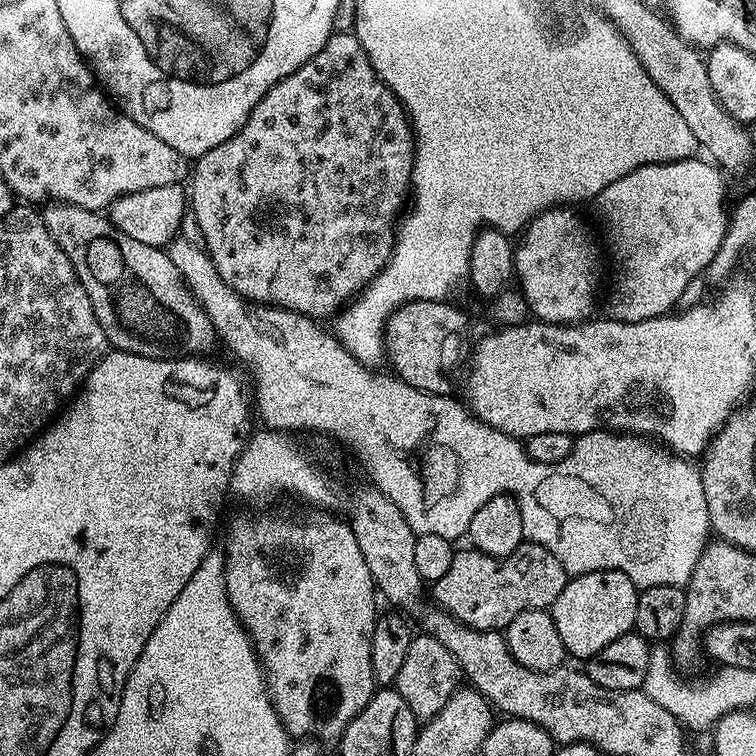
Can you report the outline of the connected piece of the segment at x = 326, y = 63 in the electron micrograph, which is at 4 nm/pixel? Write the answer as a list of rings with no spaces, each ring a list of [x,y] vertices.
[[[333,31],[326,46],[322,46],[322,50],[310,58],[310,62],[268,89],[243,126],[226,142],[222,142],[222,146],[214,146],[214,150],[198,157],[190,172],[190,214],[195,217],[198,226],[202,226],[204,248],[218,274],[222,274],[222,278],[236,293],[254,304],[285,308],[303,316],[311,316],[317,322],[323,321],[323,316],[335,317],[345,305],[357,299],[370,281],[388,265],[396,244],[398,221],[410,200],[412,167],[416,161],[416,138],[400,99],[388,89],[382,78],[378,78],[356,35],[351,31],[340,31]]]

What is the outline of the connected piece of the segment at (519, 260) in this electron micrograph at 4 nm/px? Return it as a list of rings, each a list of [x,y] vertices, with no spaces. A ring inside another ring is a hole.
[[[568,206],[547,208],[541,216],[535,216],[523,229],[514,248],[515,279],[518,290],[528,303],[528,311],[541,324],[582,324],[593,315],[596,308],[596,291],[600,288],[600,252],[590,229],[582,217]]]

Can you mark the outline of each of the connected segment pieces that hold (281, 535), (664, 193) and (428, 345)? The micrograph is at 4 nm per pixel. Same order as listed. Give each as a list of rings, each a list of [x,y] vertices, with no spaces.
[[[308,510],[305,516],[248,516],[245,520],[236,520],[228,532],[228,545],[222,548],[224,555],[224,577],[226,578],[226,594],[230,598],[230,606],[236,611],[236,617],[252,638],[252,646],[264,669],[264,679],[268,681],[268,696],[272,699],[274,710],[280,721],[284,723],[289,737],[315,738],[317,741],[339,741],[346,726],[350,726],[353,718],[364,709],[366,702],[376,693],[377,683],[372,665],[372,643],[376,629],[376,600],[378,593],[376,583],[370,574],[370,566],[366,566],[366,558],[362,558],[362,549],[358,546],[358,538],[354,538],[354,530],[347,519],[339,520],[331,516],[328,510]]]
[[[700,159],[647,164],[595,193],[594,205],[600,224],[608,235],[609,246],[616,251],[616,284],[620,289],[608,304],[611,319],[642,322],[669,315],[676,308],[678,298],[682,298],[682,290],[704,273],[710,258],[718,252],[718,246],[722,246],[730,215],[729,209],[724,209],[723,178],[726,176],[715,163]]]
[[[415,300],[409,304],[401,304],[388,315],[388,323],[384,325],[384,350],[387,363],[392,363],[391,371],[423,392],[449,395],[453,390],[452,380],[448,375],[460,364],[464,356],[464,347],[468,344],[468,316],[452,302],[442,300]]]

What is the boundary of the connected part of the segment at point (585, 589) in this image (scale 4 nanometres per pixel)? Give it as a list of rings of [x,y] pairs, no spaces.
[[[598,570],[571,577],[550,609],[565,653],[569,657],[577,656],[580,662],[587,662],[591,656],[598,654],[598,650],[610,646],[614,638],[622,638],[622,634],[633,631],[639,597],[636,584],[618,570]]]

